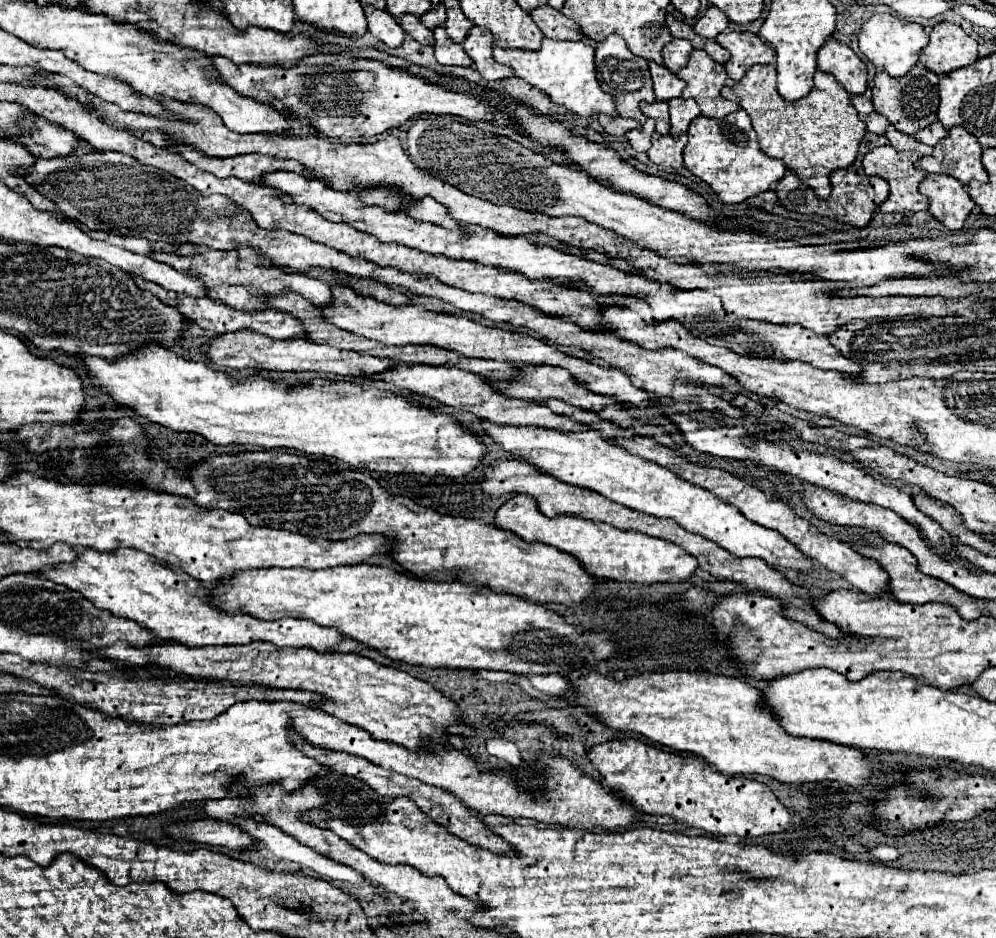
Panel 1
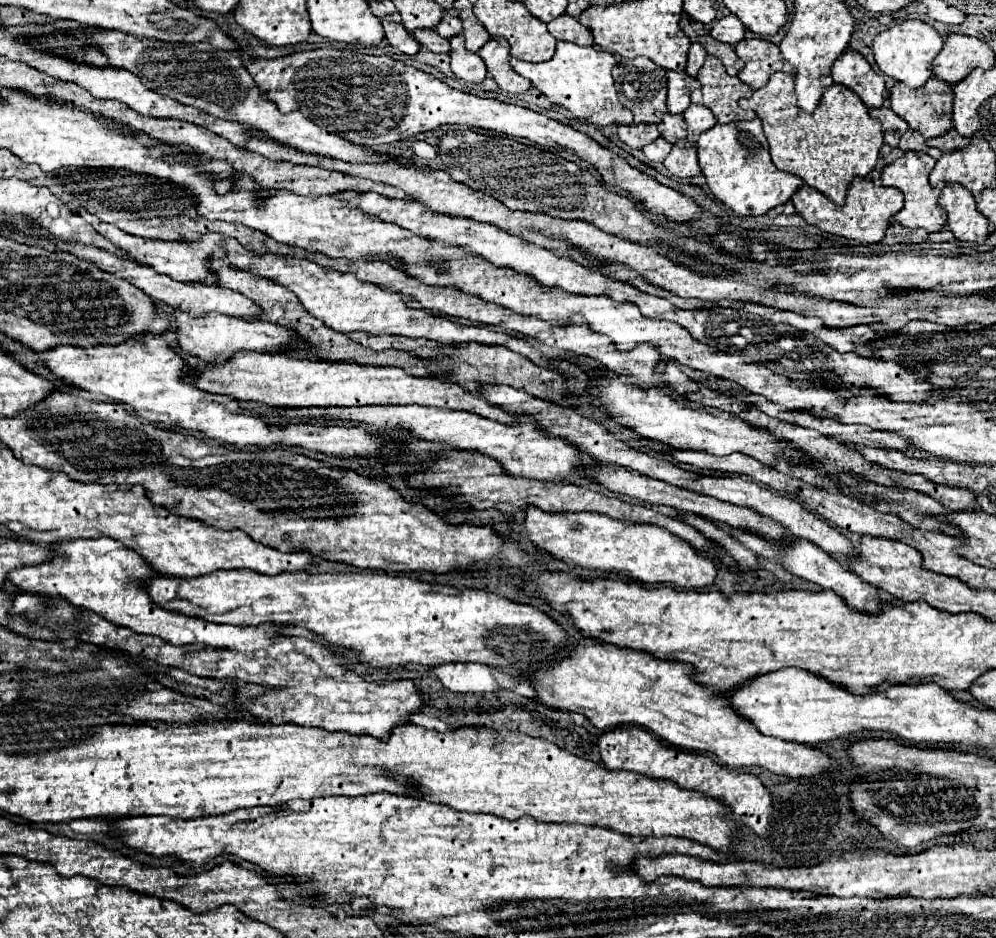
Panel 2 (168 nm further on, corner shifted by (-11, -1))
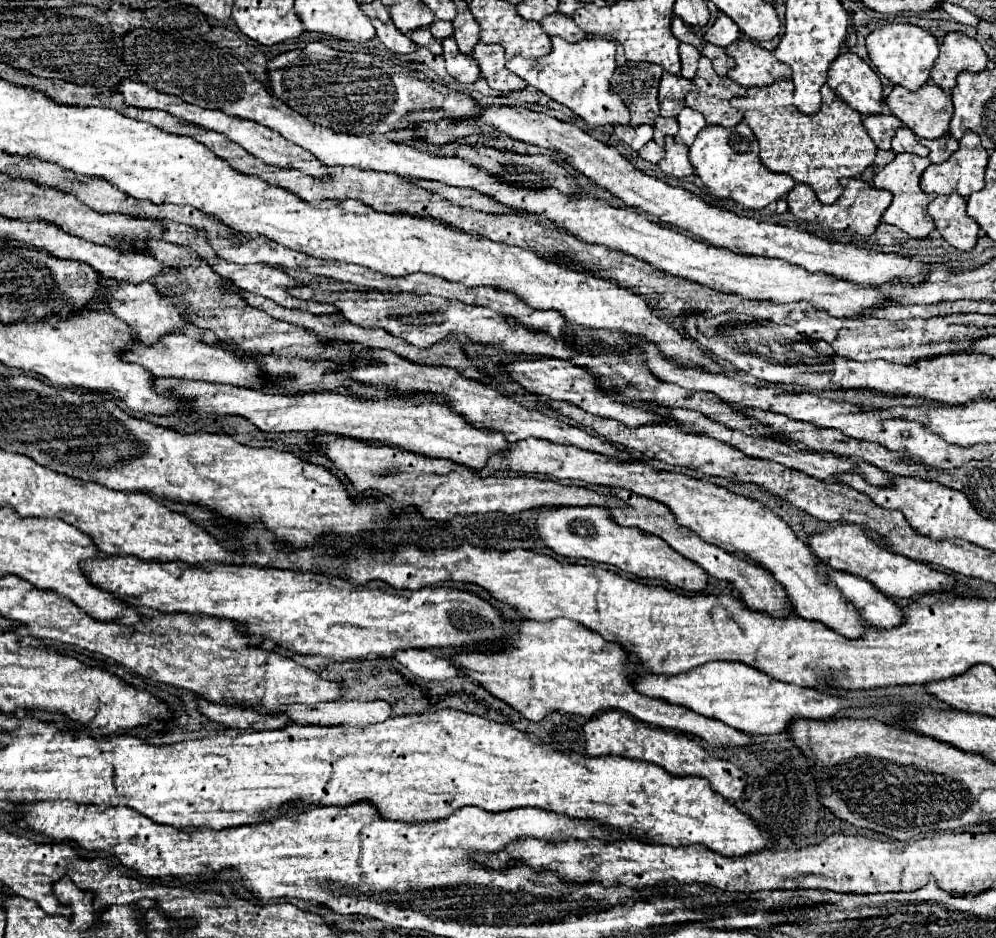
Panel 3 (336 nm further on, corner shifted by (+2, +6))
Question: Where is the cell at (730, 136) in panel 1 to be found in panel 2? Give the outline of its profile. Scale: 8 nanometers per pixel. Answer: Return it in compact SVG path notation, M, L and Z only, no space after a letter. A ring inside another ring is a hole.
M759 119L735 121L735 123L727 123L727 125L717 123L717 127L709 129L707 133L703 133L699 137L697 153L699 153L699 165L703 169L703 175L707 179L711 193L719 201L723 201L727 207L731 207L737 215L765 215L769 209L791 201L793 193L803 185L803 181L797 175L783 173L773 165L773 161L769 157L769 145L767 145L767 139L765 139Z

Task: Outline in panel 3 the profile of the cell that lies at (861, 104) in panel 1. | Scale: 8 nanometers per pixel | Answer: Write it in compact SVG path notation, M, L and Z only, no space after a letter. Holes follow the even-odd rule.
M882 112L864 116L864 126L880 150L890 150L890 138L894 136L896 128L902 126L902 122L894 114Z

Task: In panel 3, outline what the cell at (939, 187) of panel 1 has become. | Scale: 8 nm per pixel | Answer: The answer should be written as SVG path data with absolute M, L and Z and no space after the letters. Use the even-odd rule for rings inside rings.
M958 194L936 196L928 204L928 214L932 216L936 228L950 246L966 252L974 248L980 228L966 214L966 200L962 196Z

